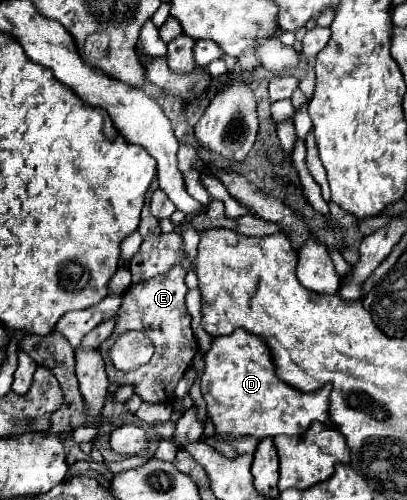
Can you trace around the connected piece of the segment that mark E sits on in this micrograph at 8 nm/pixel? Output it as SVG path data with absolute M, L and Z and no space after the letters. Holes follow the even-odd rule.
M175 267L165 277L153 277L143 283L131 285L123 295L123 309L119 309L119 317L115 323L115 329L111 337L99 347L103 359L105 359L105 371L111 383L115 385L131 385L135 395L143 399L143 403L173 403L175 401L175 385L183 377L183 373L191 367L191 361L195 353L199 351L197 339L191 331L191 315L185 307L185 273L183 269ZM125 331L143 331L155 345L155 355L151 361L135 371L123 373L117 371L109 357L109 347L115 343L115 337L119 337Z

